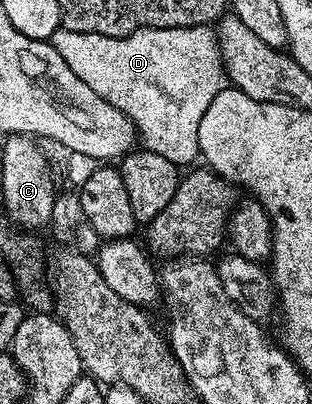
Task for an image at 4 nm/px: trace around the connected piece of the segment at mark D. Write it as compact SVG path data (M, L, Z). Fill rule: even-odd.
M192 25L182 29L137 29L126 37L59 28L53 32L51 44L59 55L63 55L63 63L67 63L67 67L71 67L71 71L75 71L75 75L83 79L91 91L95 91L95 95L107 99L107 103L119 107L123 115L132 119L144 148L163 155L163 159L171 159L171 163L178 167L192 166L192 161L198 160L201 152L199 123L203 119L203 111L211 107L211 99L215 99L215 95L219 95L227 85L221 48L216 32L209 25Z

